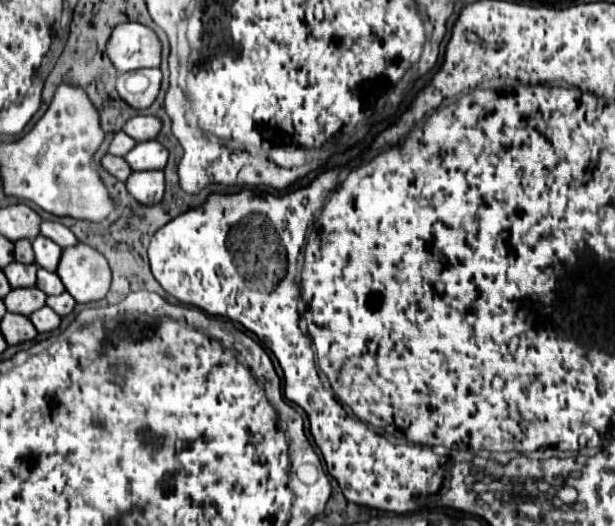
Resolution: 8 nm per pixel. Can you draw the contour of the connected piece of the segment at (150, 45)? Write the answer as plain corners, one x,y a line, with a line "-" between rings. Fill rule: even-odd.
138,22
118,24
106,42
106,54
118,72
160,66
160,42
148,26

